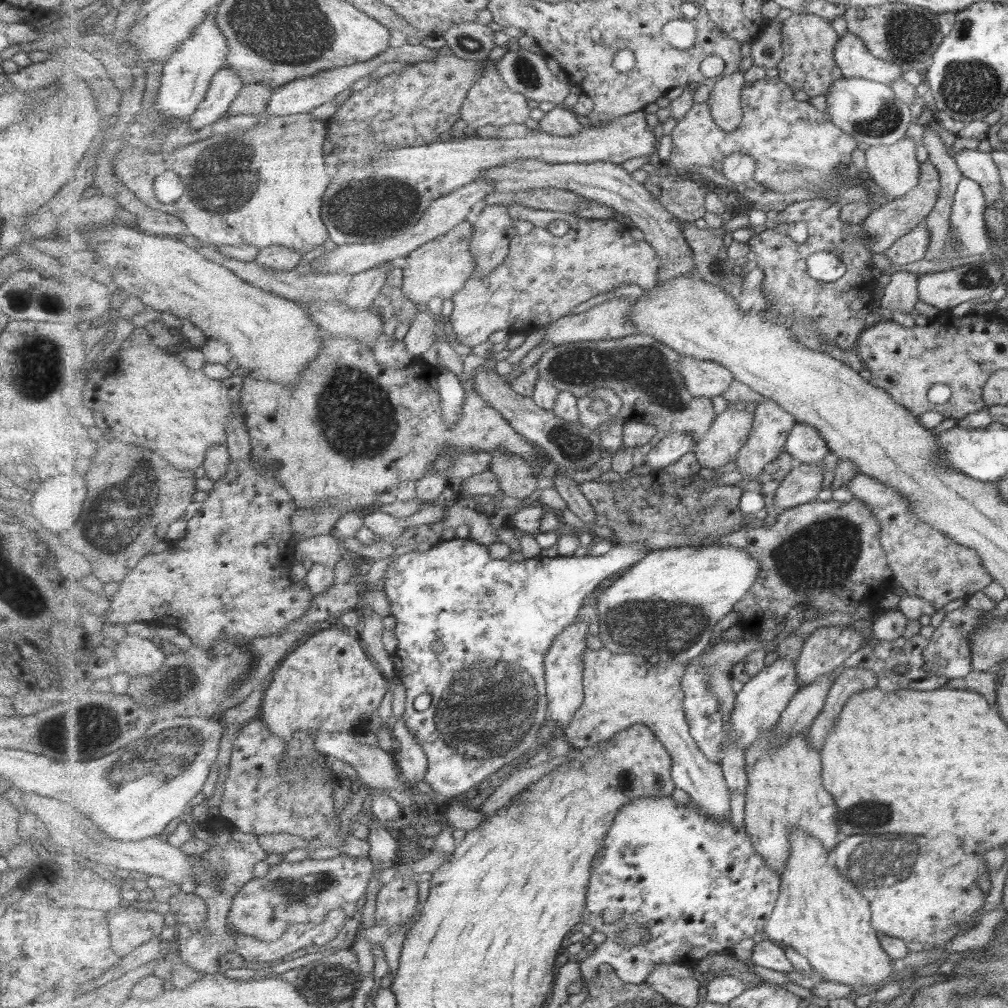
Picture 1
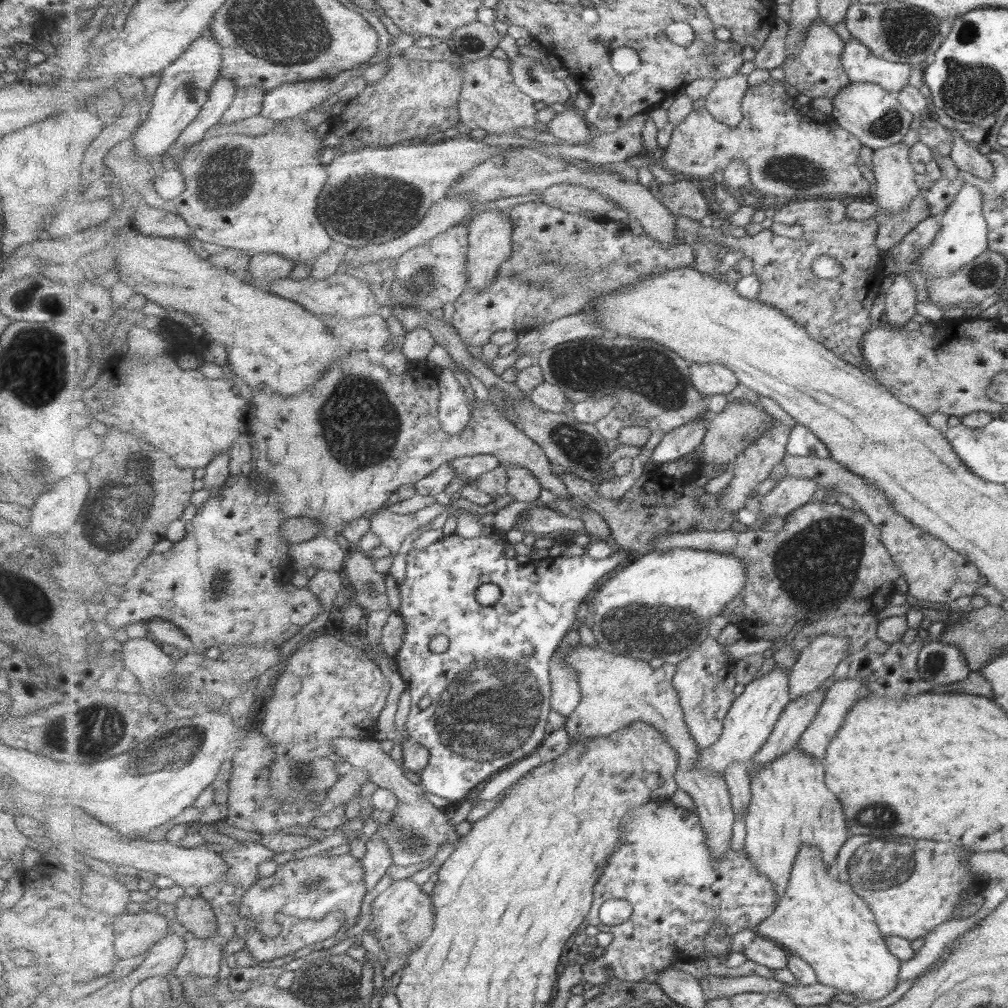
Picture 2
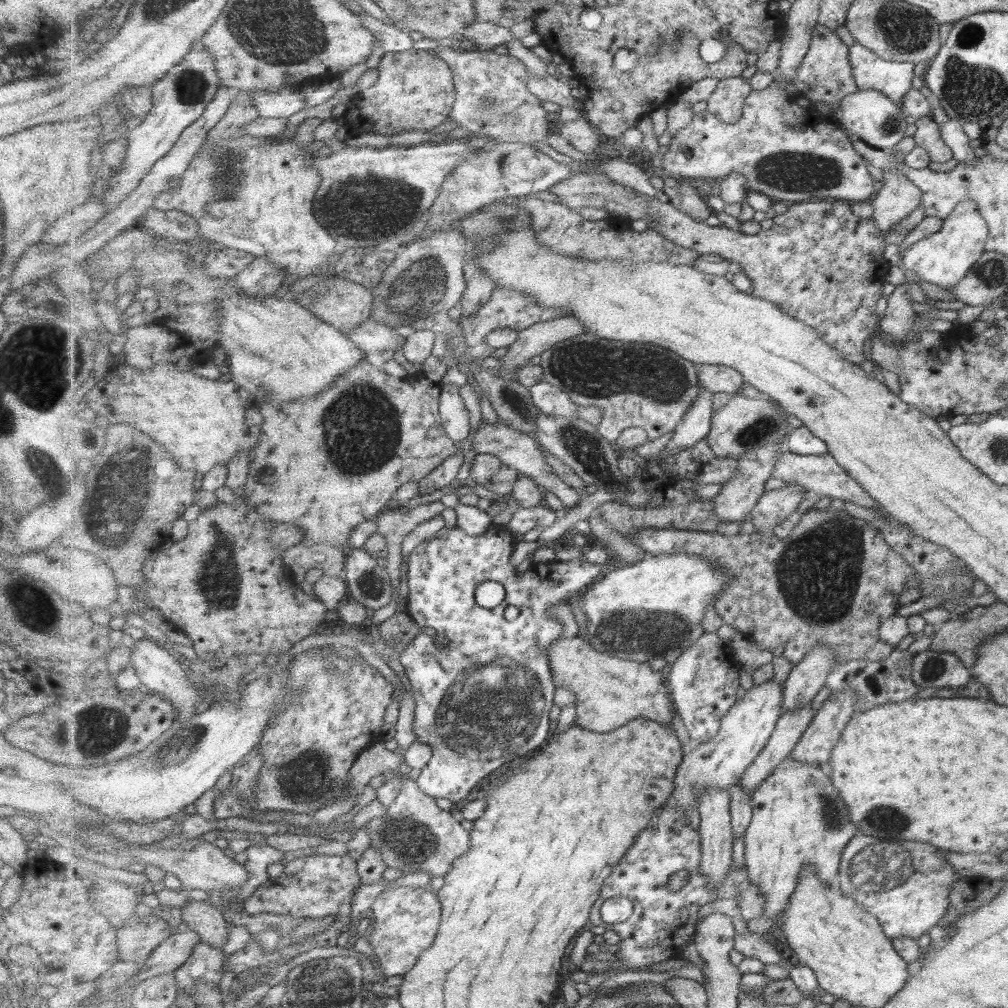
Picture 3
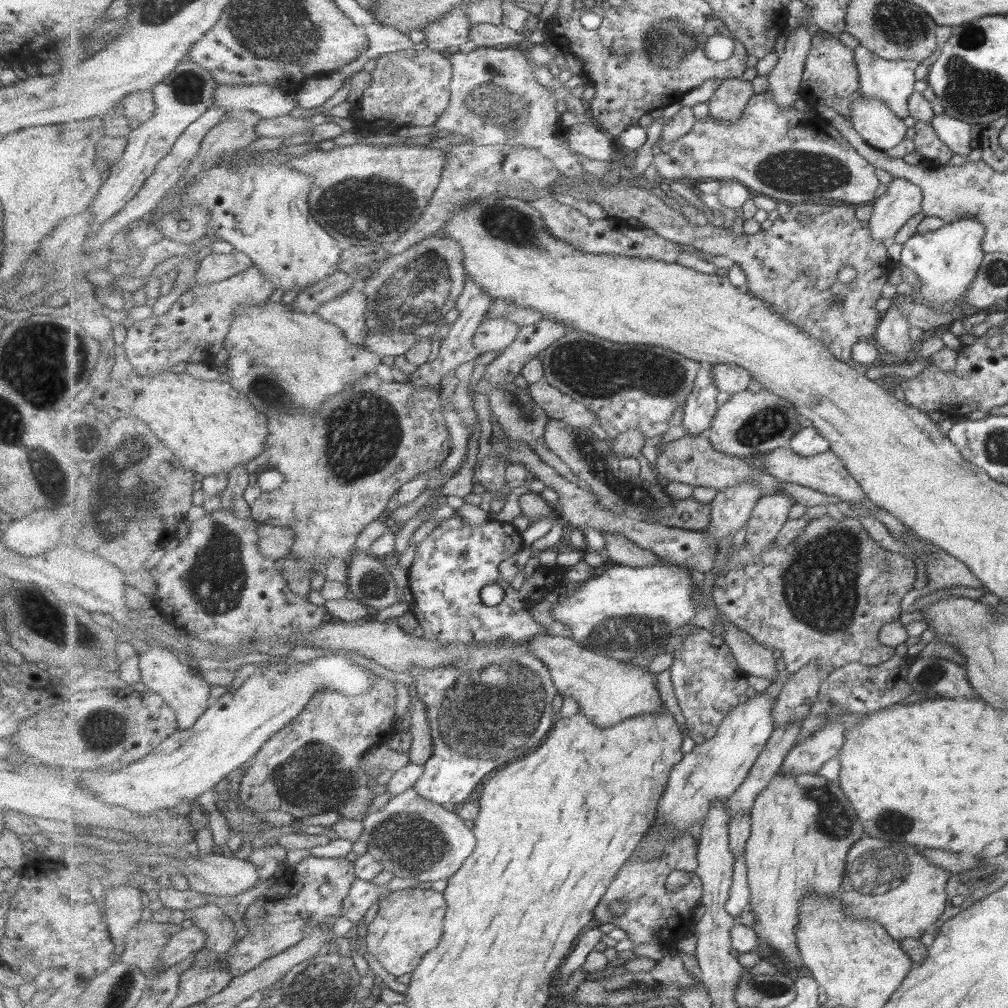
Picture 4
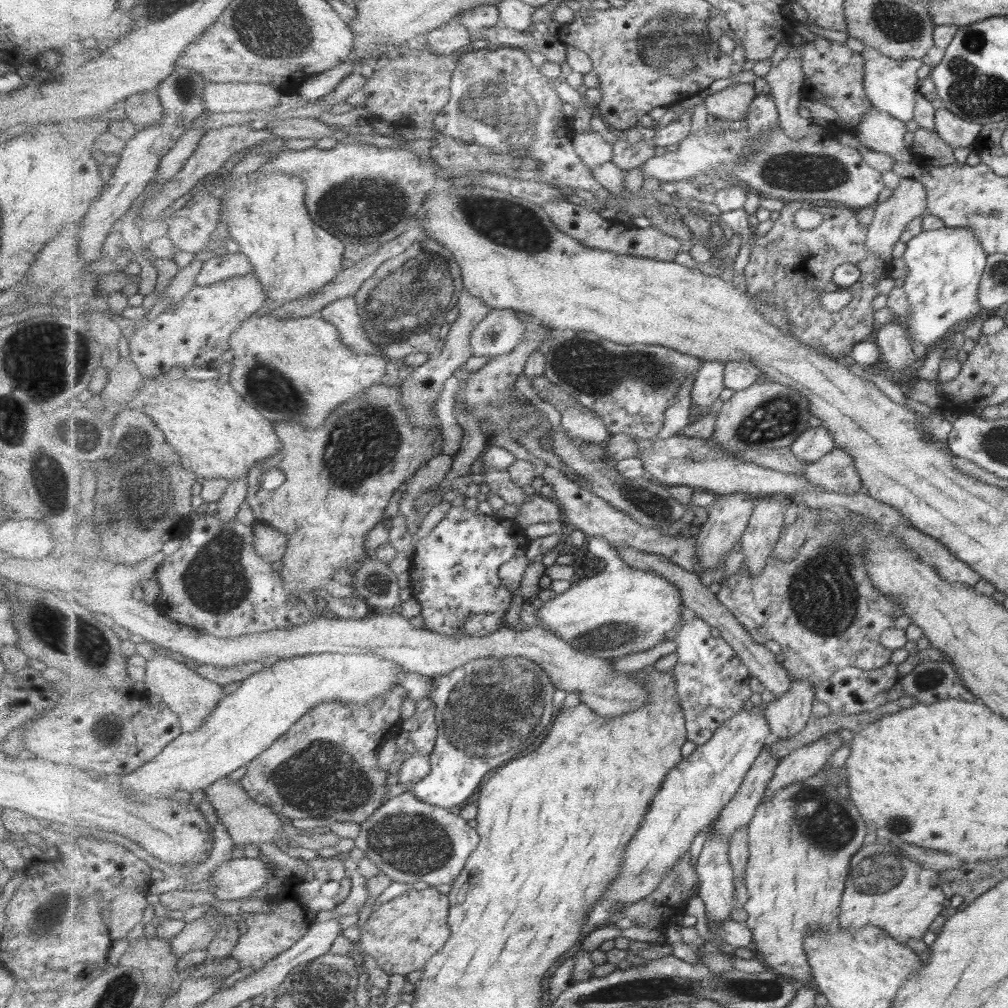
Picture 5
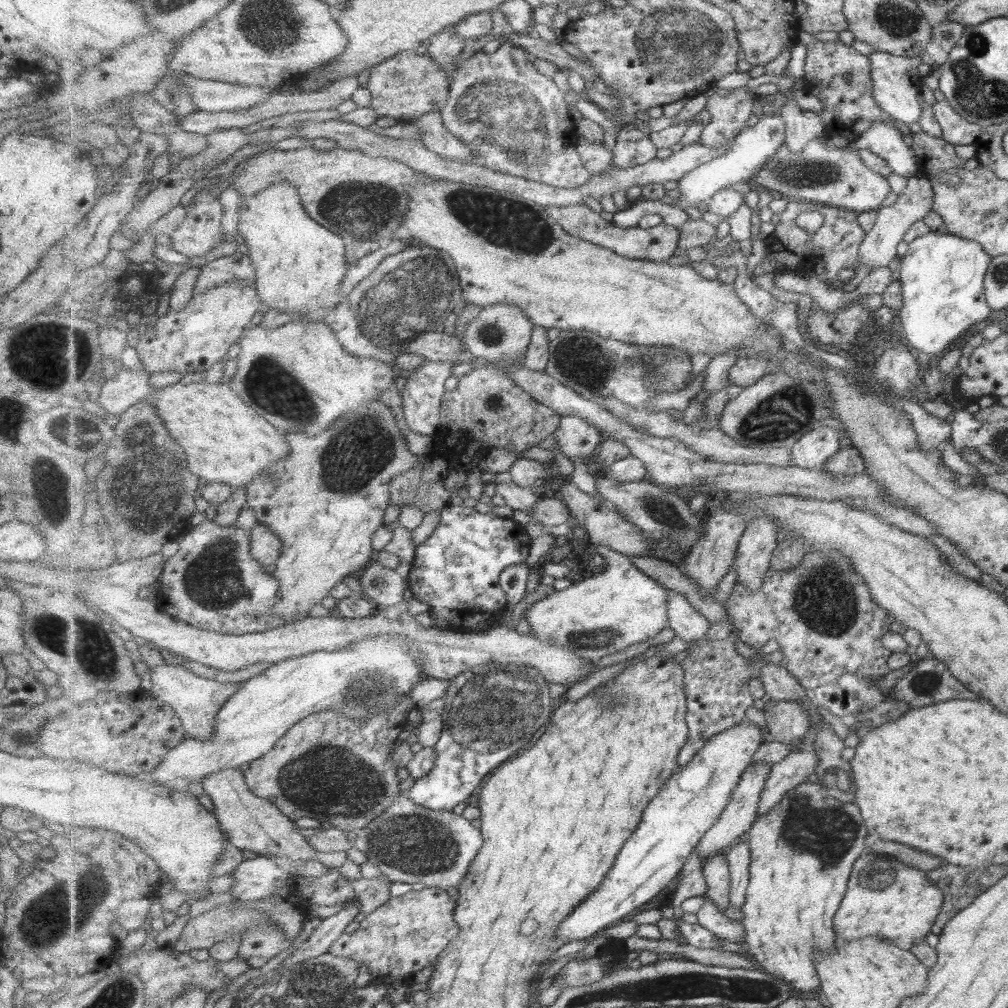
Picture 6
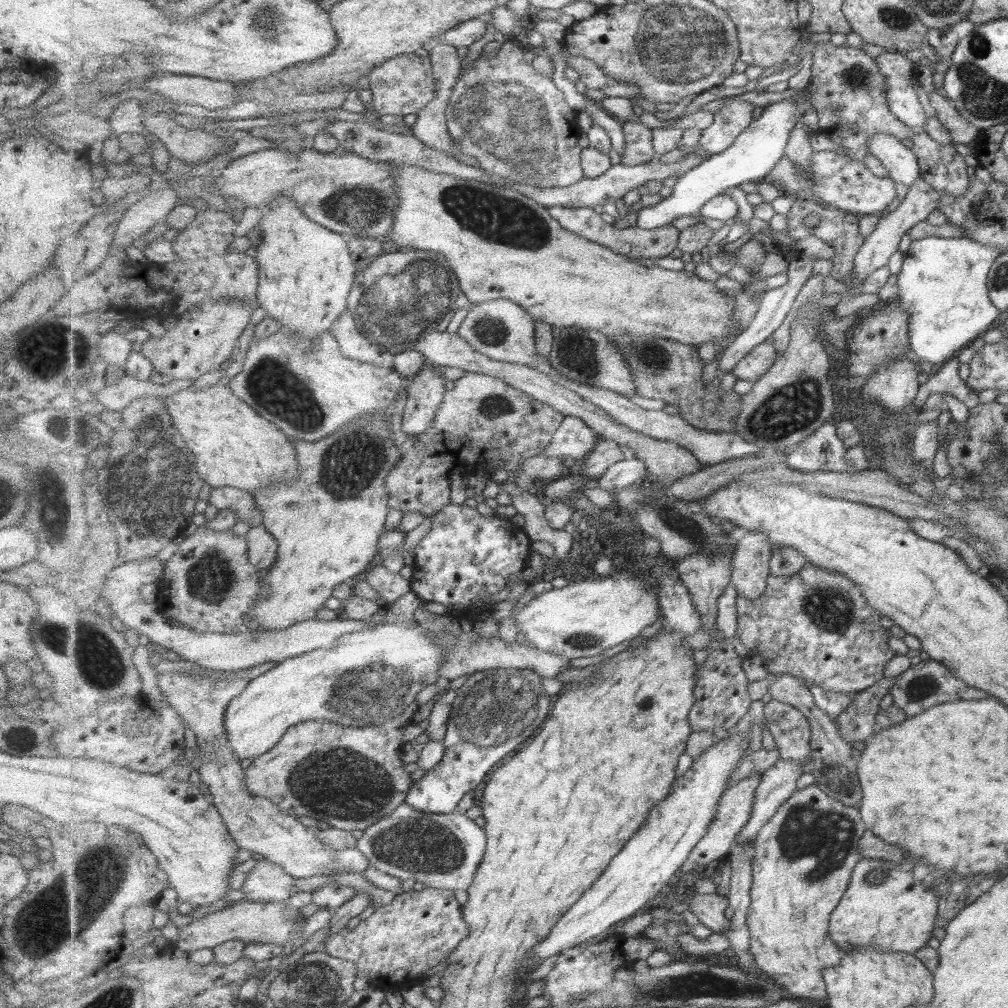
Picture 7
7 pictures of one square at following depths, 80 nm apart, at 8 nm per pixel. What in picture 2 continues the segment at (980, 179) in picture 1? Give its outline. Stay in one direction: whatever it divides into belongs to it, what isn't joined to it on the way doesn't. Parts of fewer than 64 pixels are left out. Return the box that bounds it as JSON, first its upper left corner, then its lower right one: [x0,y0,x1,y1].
[949,131,993,180]

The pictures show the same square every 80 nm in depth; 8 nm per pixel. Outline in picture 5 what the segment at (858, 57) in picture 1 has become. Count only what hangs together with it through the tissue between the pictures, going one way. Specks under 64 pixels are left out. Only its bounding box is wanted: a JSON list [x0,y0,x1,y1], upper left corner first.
[858,46,921,121]

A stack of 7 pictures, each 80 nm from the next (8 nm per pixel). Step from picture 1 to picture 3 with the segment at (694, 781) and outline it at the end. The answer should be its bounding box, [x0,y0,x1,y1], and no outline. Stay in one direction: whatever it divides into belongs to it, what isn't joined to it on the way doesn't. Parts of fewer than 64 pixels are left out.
[548,636,734,889]

